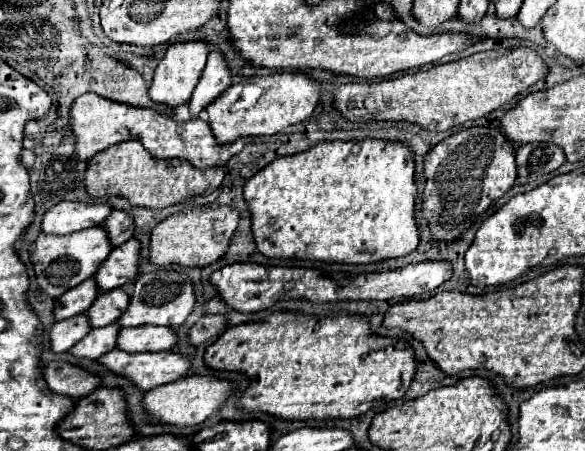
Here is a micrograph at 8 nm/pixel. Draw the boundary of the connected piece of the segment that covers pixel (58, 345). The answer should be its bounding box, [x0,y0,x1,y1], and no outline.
[49,315,91,353]

